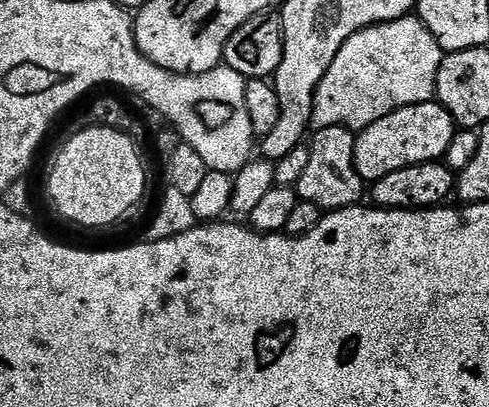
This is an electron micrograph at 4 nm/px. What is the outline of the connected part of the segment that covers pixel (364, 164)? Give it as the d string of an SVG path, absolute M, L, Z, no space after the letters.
M437 100L394 110L357 131L354 139L356 172L360 172L363 183L373 184L380 180L380 176L388 176L388 172L397 172L399 168L445 159L448 144L452 144L455 133L454 117Z

